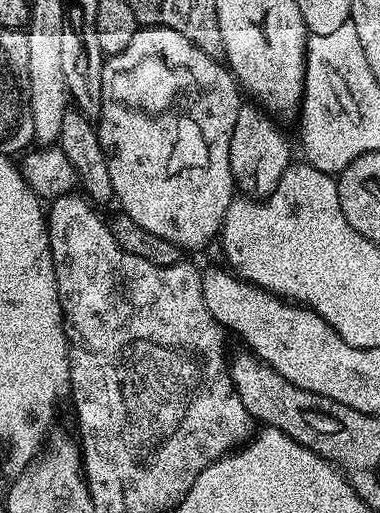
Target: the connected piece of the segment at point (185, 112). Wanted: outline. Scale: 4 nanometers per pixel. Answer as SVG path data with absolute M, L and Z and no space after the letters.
M142 27L123 51L103 62L102 93L102 114L96 126L119 208L148 233L156 233L187 252L204 246L221 232L230 200L236 195L228 161L240 106L240 88L234 76L184 33L167 27Z

